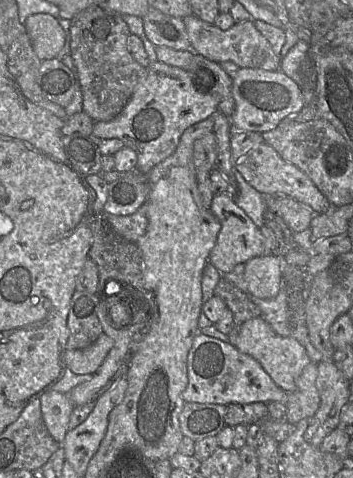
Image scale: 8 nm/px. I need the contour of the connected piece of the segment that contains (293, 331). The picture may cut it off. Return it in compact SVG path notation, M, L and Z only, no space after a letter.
M284 278L276 297L271 299L251 297L251 299L260 308L260 317L271 326L276 334L295 338L304 346L311 361L316 363L321 361L321 354L310 342L306 323L293 323L291 321L291 310L287 303Z

